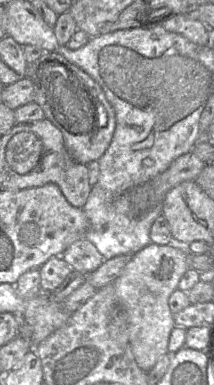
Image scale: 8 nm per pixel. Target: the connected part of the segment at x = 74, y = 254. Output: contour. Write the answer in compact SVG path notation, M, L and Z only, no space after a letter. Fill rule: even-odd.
M87 239L72 243L61 255L73 271L90 274L105 261L96 246Z

